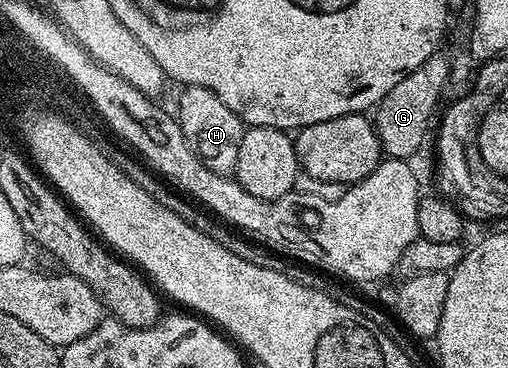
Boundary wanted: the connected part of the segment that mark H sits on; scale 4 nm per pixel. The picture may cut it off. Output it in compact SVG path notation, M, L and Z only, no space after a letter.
M186 86L179 92L181 94L176 102L174 117L180 123L182 136L186 136L192 151L202 160L202 164L206 164L206 168L210 168L210 172L235 175L238 147L242 145L242 136L246 129L244 121L230 112L230 108L226 108L226 104L222 104L222 100L218 100L218 96L210 92L210 88Z

